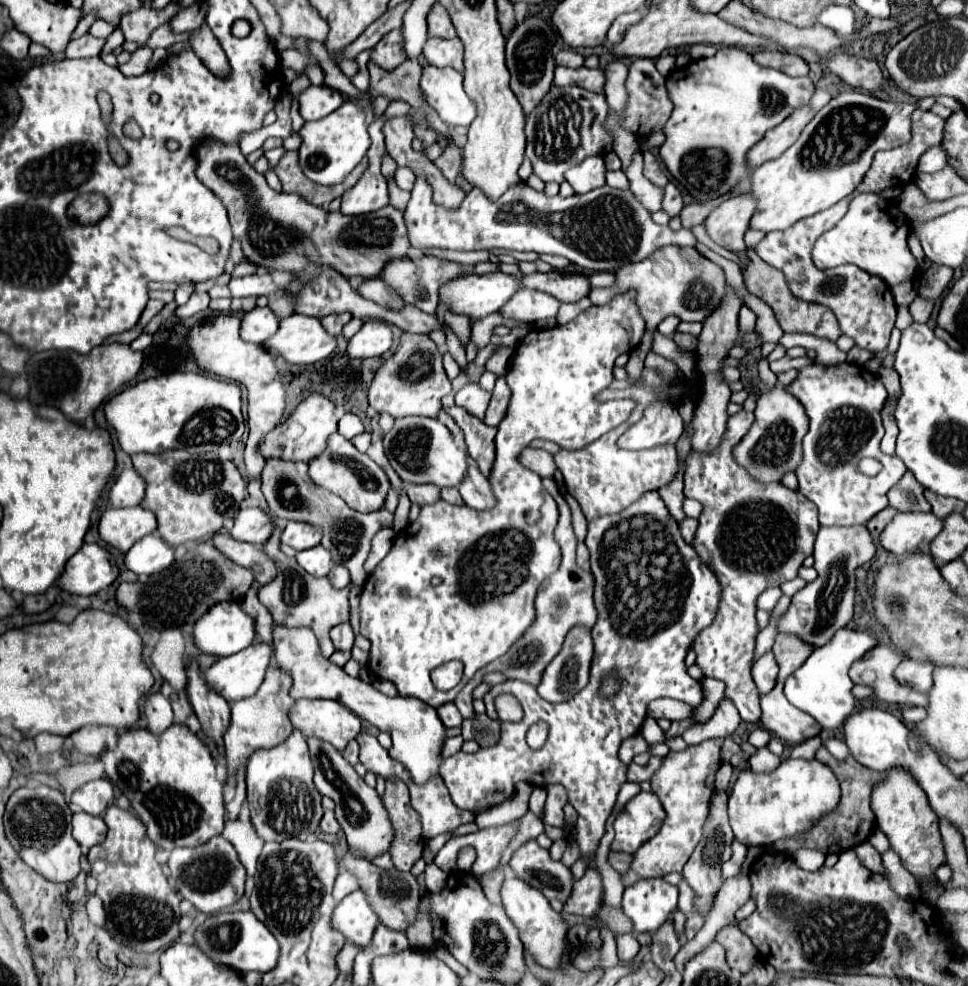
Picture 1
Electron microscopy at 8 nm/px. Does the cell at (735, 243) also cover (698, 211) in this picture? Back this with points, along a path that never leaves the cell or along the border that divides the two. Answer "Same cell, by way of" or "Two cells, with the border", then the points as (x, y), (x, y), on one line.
Two cells, with the border (703, 223), (712, 212), (712, 209), (733, 197), (734, 193)

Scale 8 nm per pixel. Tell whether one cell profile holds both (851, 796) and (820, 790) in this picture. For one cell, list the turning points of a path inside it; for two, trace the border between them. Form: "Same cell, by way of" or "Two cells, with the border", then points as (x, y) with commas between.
Two cells, with the border (823, 819), (836, 808), (838, 801), (840, 801), (841, 789), (834, 772), (828, 765), (822, 763)

